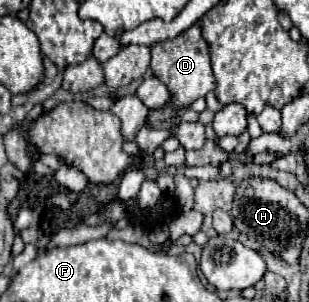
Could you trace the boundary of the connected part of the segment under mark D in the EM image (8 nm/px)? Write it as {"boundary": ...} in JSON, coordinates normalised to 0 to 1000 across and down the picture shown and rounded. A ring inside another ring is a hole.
{"boundary":[[[647,76],[621,83],[608,103],[595,103],[589,116],[563,123],[550,136],[498,142],[485,162],[492,162],[485,228],[557,301],[557,341],[563,341],[557,361],[485,368],[479,421],[518,427],[518,421],[557,414],[557,387],[570,381],[576,354],[608,354],[621,334],[634,334],[641,321],[660,321],[673,301],[686,301],[699,288],[699,262],[693,262],[686,215],[680,215],[680,162],[673,162],[667,129],[654,123],[654,83]]]}

